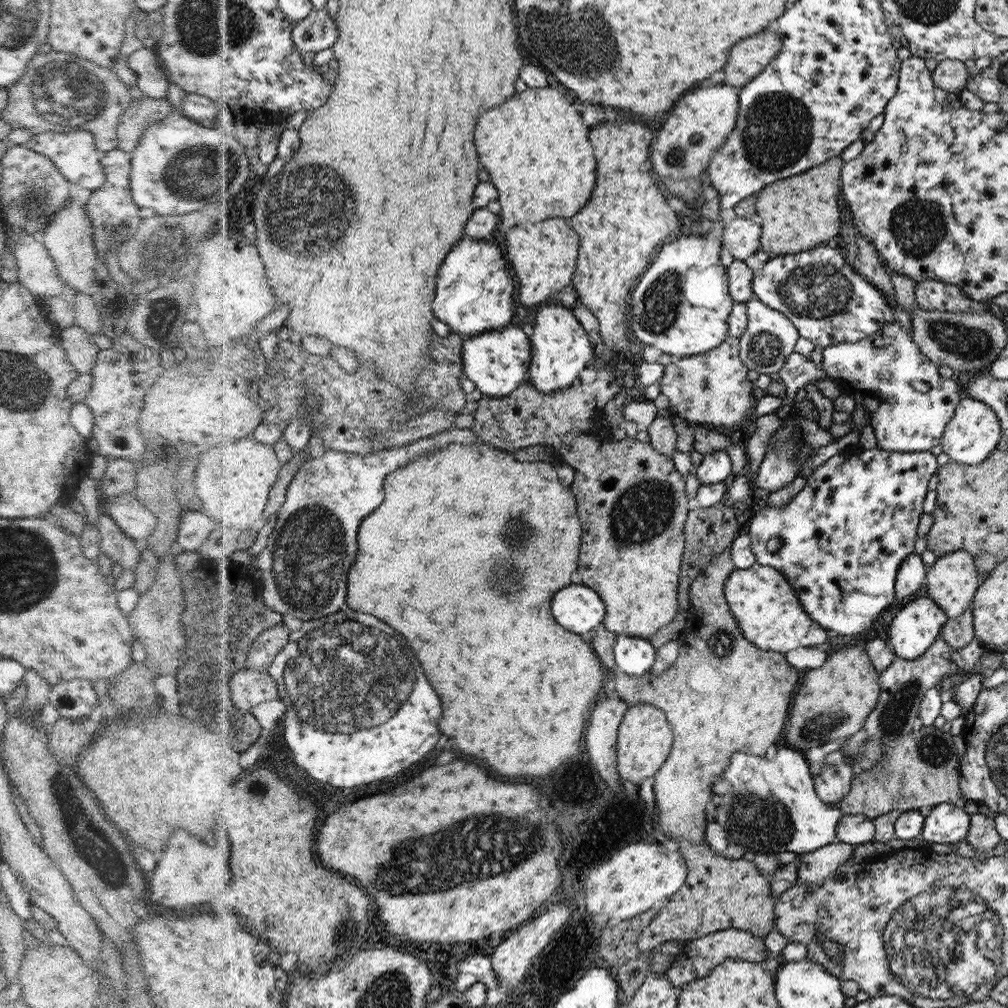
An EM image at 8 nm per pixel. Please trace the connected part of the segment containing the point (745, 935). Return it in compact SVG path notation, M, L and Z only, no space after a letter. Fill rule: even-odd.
M729 928L697 938L696 941L686 942L681 954L682 959L676 960L676 963L673 963L672 967L668 968L665 972L665 977L669 979L669 983L672 986L681 989L683 986L688 985L689 982L708 976L718 965L721 965L726 960L733 959L760 963L769 957L770 952L766 949L764 940L758 935L747 930Z

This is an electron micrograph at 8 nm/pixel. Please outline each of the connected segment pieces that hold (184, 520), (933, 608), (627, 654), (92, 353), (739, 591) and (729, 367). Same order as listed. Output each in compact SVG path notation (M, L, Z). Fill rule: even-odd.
M183 511L176 535L179 551L198 552L216 525L217 522L207 512Z
M928 594L903 605L890 625L889 642L894 647L895 656L908 661L916 661L918 657L922 657L937 641L937 637L941 635L941 630L947 621L948 616L945 611Z
M618 635L613 647L616 670L642 677L656 664L657 650L649 639Z
M76 324L60 330L61 345L68 360L80 374L90 373L97 361L100 349L81 326Z
M754 563L750 568L734 570L725 582L725 597L738 627L758 649L788 653L798 646L818 646L828 640L828 631L810 619L792 586L780 570Z
M727 336L725 341L716 349L702 354L682 357L676 363L667 363L660 380L661 392L669 399L670 409L680 418L690 424L700 427L708 427L719 432L742 428L746 418L750 416L752 408L755 408L756 398L752 396L752 384L746 378L748 368L742 364L740 357L740 338Z

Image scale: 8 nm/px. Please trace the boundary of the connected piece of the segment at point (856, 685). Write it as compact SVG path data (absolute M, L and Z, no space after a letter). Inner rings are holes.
M862 646L849 647L834 652L822 668L810 670L802 676L802 686L798 688L800 694L794 696L798 700L794 700L790 709L790 726L786 732L786 740L792 744L792 748L807 752L814 746L824 746L832 740L852 736L864 726L868 714L877 708L881 695L878 672L870 660Z

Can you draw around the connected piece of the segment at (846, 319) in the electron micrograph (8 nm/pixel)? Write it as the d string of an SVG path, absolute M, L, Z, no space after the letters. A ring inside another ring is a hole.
M831 240L798 254L772 256L752 280L753 293L760 302L782 313L798 329L802 338L807 338L823 349L838 343L863 341L877 333L884 323L895 320L894 308L891 308L883 292L858 273L857 265L851 266L846 261L846 250L842 250L842 246L837 244Z

